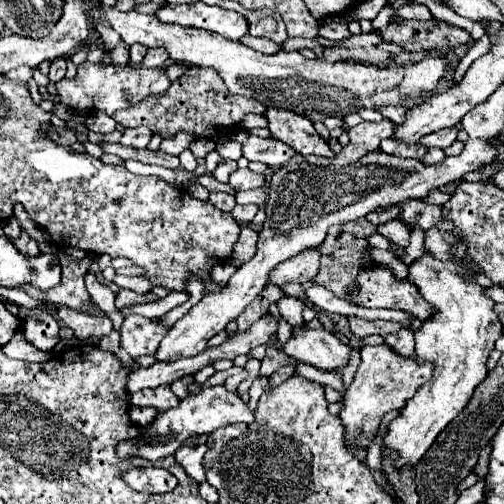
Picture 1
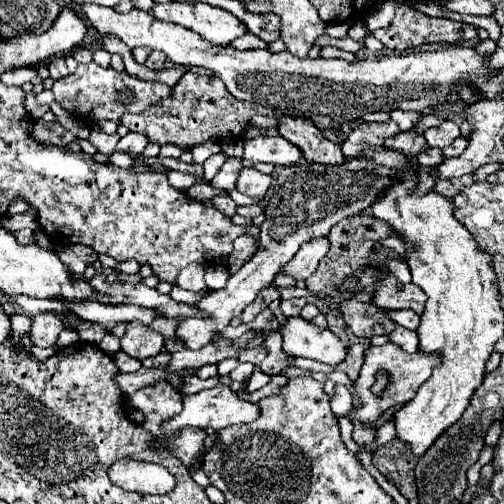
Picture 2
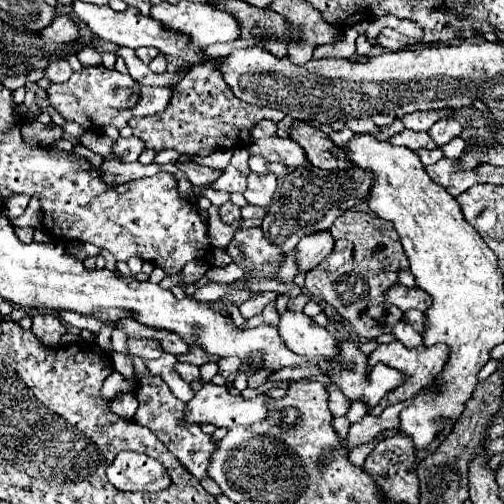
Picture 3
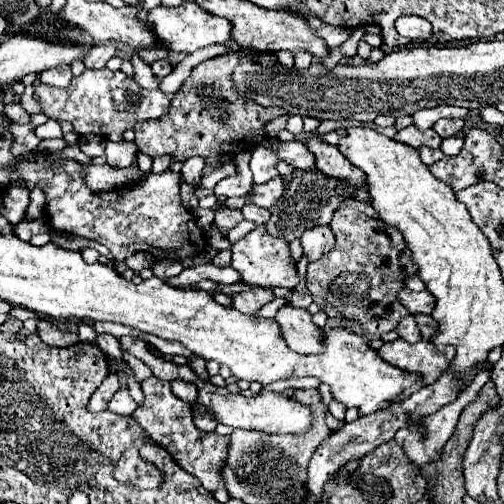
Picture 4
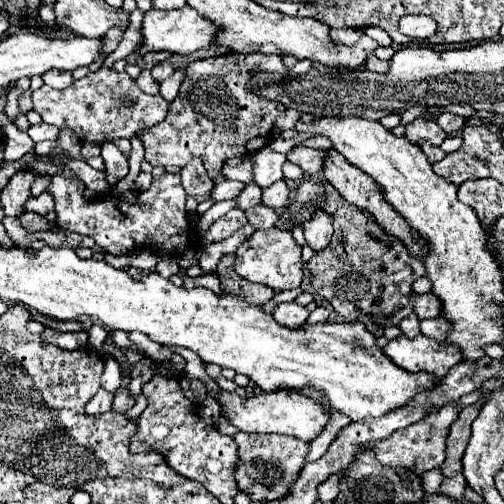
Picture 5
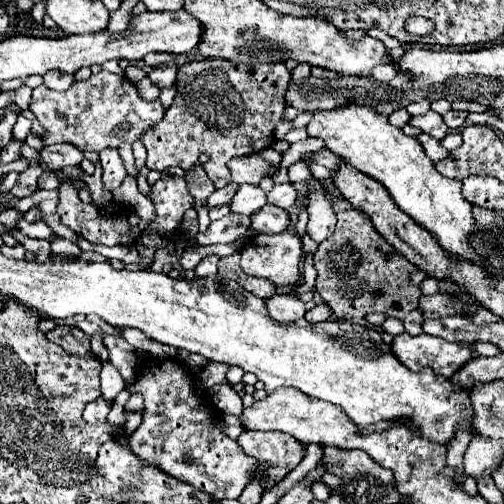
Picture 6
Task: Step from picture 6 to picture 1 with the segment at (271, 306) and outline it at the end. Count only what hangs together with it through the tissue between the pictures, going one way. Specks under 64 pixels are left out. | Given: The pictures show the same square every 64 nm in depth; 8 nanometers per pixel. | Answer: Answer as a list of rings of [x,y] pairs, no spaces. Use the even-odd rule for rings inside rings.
[[[294,328],[294,336],[282,350],[294,360],[306,362],[322,372],[344,368],[350,360],[350,348],[326,330]]]

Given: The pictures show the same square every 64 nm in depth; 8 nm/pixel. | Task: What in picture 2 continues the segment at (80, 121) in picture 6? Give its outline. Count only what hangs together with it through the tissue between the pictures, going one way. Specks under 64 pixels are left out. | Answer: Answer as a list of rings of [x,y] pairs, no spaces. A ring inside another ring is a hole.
[[[96,62],[90,64],[80,64],[74,74],[64,76],[62,80],[56,80],[52,86],[52,92],[56,96],[56,102],[64,110],[68,110],[72,116],[76,116],[82,122],[96,122],[96,120],[114,120],[120,122],[120,116],[124,112],[142,112],[150,104],[168,98],[170,96],[170,86],[162,82],[148,82],[140,80],[136,76],[130,76],[128,72],[116,72],[112,68],[102,68]]]

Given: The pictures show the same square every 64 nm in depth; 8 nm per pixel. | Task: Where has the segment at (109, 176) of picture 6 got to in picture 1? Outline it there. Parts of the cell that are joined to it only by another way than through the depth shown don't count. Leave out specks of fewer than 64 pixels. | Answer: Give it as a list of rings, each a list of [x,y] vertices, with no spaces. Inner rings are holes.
[[[146,126],[126,128],[122,138],[120,138],[120,144],[122,146],[132,146],[132,148],[146,148],[148,142],[150,142],[150,136],[152,136],[152,132]]]

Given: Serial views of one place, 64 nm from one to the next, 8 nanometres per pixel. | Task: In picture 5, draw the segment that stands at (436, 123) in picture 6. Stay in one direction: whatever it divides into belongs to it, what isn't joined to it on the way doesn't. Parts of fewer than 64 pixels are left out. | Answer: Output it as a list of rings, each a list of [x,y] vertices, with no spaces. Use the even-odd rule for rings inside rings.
[[[416,118],[412,124],[406,126],[406,140],[410,140],[412,144],[420,144],[420,142],[430,142],[432,146],[440,146],[442,140],[446,138],[446,132],[440,132],[440,126],[434,120],[424,120],[424,118]]]

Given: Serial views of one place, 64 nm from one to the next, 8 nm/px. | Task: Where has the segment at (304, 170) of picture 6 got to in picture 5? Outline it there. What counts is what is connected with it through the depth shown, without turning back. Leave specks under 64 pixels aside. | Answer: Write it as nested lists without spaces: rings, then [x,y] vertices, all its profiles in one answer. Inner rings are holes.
[[[286,161],[283,164],[282,171],[286,179],[292,180],[294,182],[299,182],[304,177],[304,174],[302,170],[299,169],[299,166],[291,163],[290,161]]]

